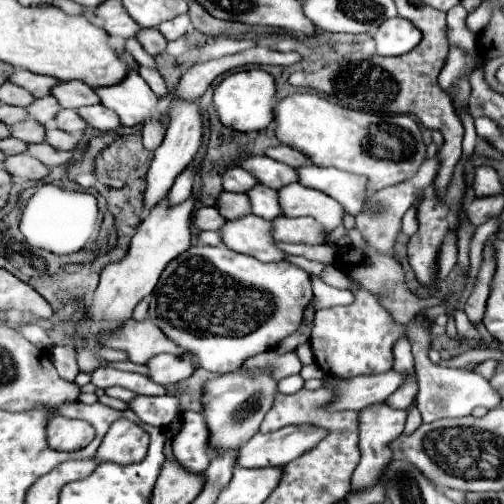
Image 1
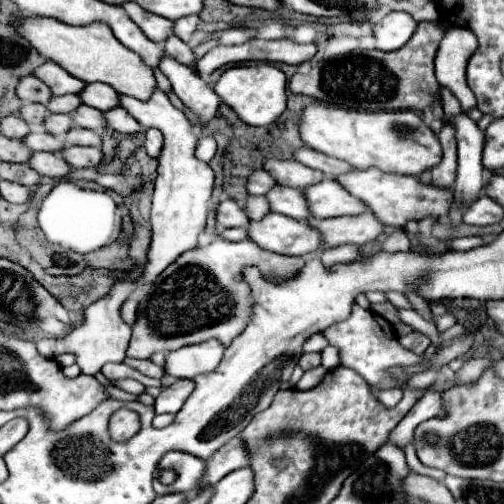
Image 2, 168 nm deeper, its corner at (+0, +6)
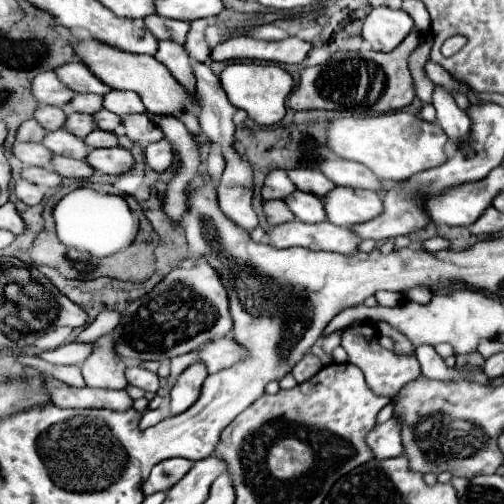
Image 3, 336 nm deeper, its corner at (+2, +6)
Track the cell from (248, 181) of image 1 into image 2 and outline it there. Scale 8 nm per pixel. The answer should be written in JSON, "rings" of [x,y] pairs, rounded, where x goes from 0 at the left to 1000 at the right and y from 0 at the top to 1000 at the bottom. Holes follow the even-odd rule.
{"rings":[[[514,335],[514,339],[498,343],[498,351],[490,359],[490,379],[498,387],[526,387],[526,383],[534,383],[534,375],[542,375],[542,367],[546,367],[542,351],[526,335]]]}

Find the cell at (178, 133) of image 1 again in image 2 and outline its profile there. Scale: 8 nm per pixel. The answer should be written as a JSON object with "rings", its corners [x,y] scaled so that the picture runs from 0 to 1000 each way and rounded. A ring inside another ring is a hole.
{"rings":[[[331,105],[319,113],[319,121],[315,121],[312,133],[339,161],[343,185],[375,216],[383,216],[407,240],[415,240],[419,232],[427,232],[438,196],[431,192],[431,185],[379,133],[347,121]]]}

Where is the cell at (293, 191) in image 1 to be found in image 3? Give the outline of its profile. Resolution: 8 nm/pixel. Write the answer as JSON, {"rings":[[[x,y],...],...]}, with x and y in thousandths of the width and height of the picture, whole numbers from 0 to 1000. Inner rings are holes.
{"rings":[[[677,367],[641,387],[641,407],[649,438],[681,450],[732,438],[736,431],[748,431],[760,419],[756,387],[748,387],[744,379],[677,371]]]}

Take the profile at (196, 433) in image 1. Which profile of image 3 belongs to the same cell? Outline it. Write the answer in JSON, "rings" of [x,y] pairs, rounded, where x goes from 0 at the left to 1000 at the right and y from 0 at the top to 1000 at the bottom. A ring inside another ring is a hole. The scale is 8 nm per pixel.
{"rings":[[[327,911],[312,919],[296,942],[296,950],[284,958],[284,978],[304,982],[312,974],[335,974],[351,954],[363,950],[363,942],[383,927],[383,915],[375,911]]]}

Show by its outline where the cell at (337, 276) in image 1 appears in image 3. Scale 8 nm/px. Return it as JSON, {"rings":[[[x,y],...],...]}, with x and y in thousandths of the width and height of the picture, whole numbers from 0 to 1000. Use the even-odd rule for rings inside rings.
{"rings":[[[752,577],[744,585],[748,601],[760,605],[760,609],[788,609],[792,597],[796,597],[796,581],[776,581],[776,577]]]}

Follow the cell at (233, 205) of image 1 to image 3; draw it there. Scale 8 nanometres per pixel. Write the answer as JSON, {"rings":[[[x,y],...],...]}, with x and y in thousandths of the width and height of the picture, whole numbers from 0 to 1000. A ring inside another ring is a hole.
{"rings":[[[522,399],[522,419],[526,419],[526,431],[530,431],[530,442],[542,450],[542,446],[554,446],[554,442],[565,442],[565,438],[581,438],[581,423],[569,415],[569,407],[562,407],[562,399]]]}

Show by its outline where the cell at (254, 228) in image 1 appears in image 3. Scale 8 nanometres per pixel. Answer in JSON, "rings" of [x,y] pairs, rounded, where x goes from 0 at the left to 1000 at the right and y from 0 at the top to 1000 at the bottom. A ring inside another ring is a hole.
{"rings":[[[573,438],[546,446],[530,458],[534,482],[550,494],[565,490],[609,490],[621,498],[665,498],[665,502],[704,502],[712,470],[696,462],[692,450],[669,450],[653,438],[609,446],[597,438]]]}

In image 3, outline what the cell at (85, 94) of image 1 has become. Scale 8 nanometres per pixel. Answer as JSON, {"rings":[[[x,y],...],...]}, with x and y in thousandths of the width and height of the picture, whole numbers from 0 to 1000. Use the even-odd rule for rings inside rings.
{"rings":[[[216,181],[204,192],[204,212],[232,228],[252,224],[288,224],[288,208],[280,204],[276,188],[264,181]]]}

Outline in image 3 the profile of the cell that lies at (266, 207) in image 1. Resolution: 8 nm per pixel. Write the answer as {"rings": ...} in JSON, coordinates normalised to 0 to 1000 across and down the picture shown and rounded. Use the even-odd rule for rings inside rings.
{"rings":[[[581,379],[562,399],[585,423],[585,435],[593,435],[601,442],[633,442],[633,438],[645,438],[637,391],[625,391],[617,383],[601,383],[601,379]]]}

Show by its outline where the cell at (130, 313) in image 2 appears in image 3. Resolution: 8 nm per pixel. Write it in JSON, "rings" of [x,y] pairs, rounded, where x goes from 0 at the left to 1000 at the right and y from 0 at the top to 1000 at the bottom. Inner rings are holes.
{"rings":[[[204,613],[204,617],[188,629],[188,637],[185,637],[181,645],[173,645],[173,649],[157,661],[153,677],[161,677],[161,681],[181,681],[181,677],[188,677],[188,673],[200,669],[200,665],[220,661],[220,657],[232,649],[236,633],[240,633],[240,621],[236,621],[236,617],[228,617],[228,613]]]}

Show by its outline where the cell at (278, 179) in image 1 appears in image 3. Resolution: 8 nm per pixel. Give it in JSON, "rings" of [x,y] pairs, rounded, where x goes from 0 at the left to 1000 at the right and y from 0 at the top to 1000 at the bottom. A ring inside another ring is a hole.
{"rings":[[[609,331],[573,335],[569,351],[589,367],[589,375],[621,383],[629,391],[641,391],[641,383],[649,383],[665,371],[665,363],[657,363],[649,351],[641,351],[641,343],[633,343],[629,335],[609,335]]]}

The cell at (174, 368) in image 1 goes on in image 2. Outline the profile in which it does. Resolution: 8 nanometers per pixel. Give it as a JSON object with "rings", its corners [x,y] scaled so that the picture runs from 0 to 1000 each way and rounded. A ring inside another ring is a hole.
{"rings":[[[403,677],[391,685],[371,685],[331,704],[331,732],[327,740],[351,752],[383,752],[387,744],[423,736],[442,708],[438,677]]]}

